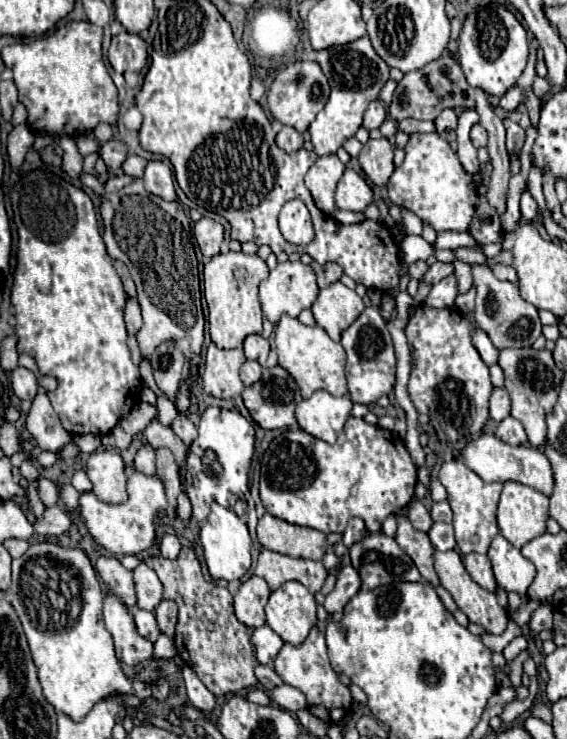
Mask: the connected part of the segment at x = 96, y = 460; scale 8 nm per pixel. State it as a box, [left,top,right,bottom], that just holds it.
[87,448,127,504]

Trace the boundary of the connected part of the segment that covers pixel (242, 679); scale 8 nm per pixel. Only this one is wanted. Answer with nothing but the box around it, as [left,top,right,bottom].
[145,546,257,696]

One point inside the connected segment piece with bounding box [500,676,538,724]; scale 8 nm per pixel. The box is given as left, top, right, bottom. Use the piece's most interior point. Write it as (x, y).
(513, 710)

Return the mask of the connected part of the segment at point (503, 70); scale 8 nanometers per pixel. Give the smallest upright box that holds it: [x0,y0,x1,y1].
[459,2,527,98]

